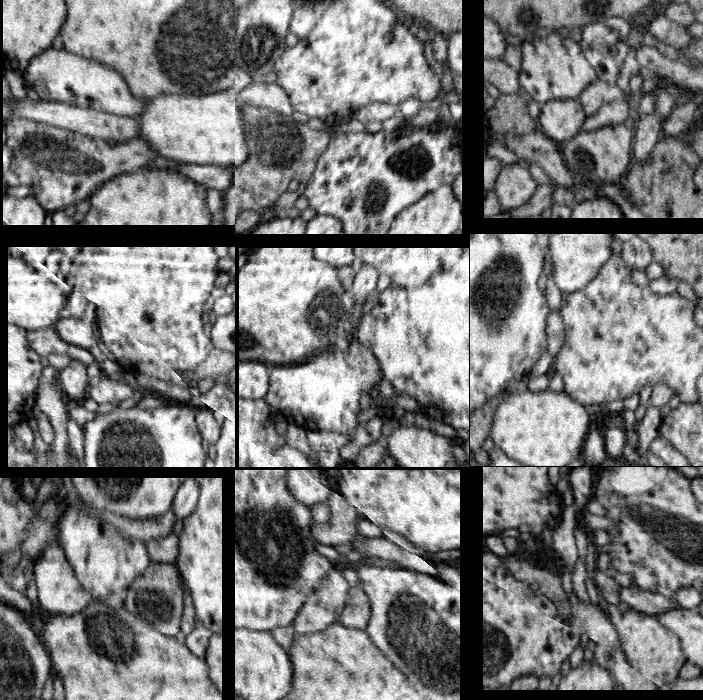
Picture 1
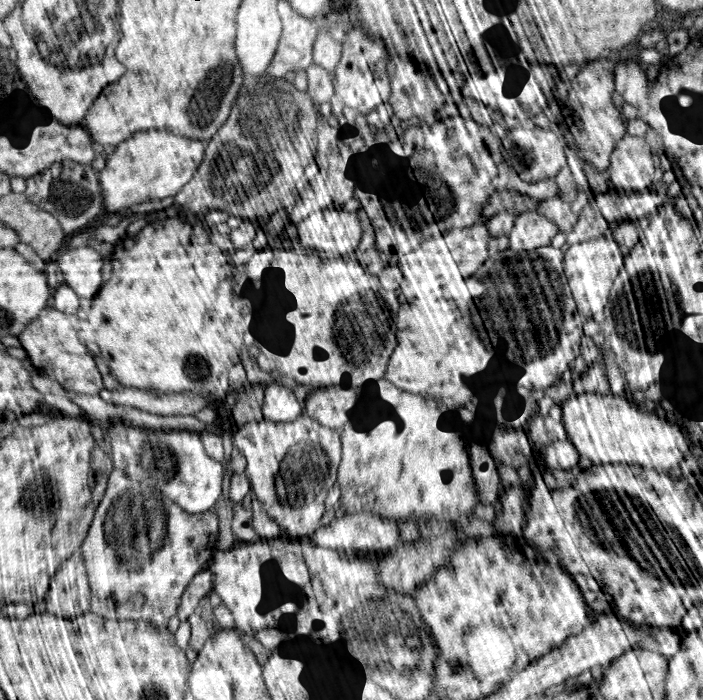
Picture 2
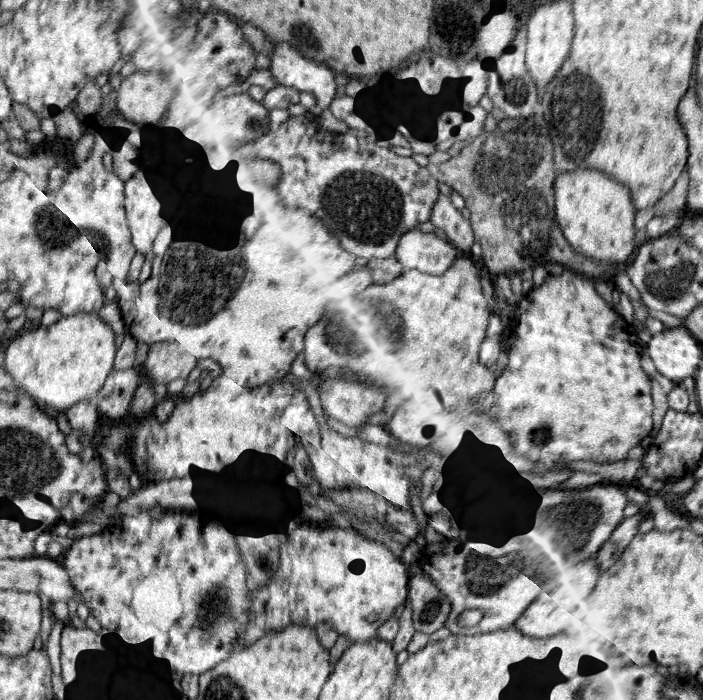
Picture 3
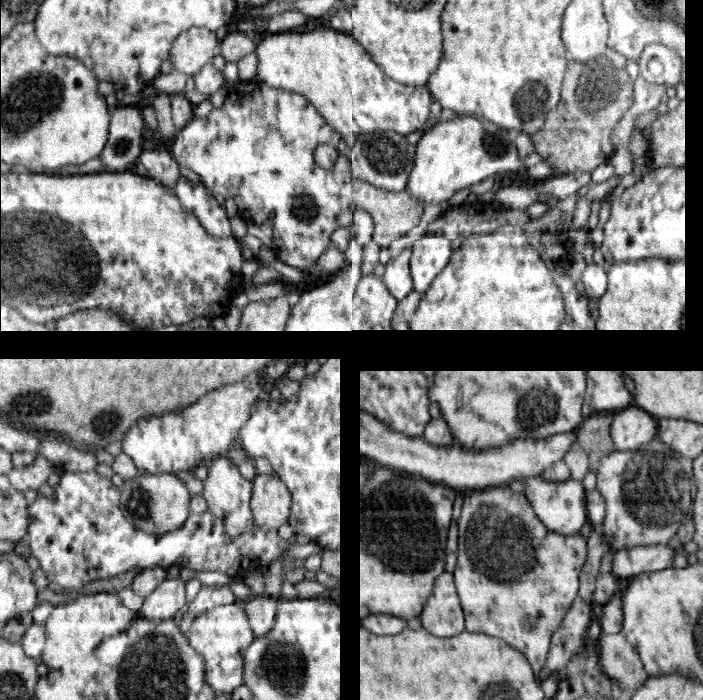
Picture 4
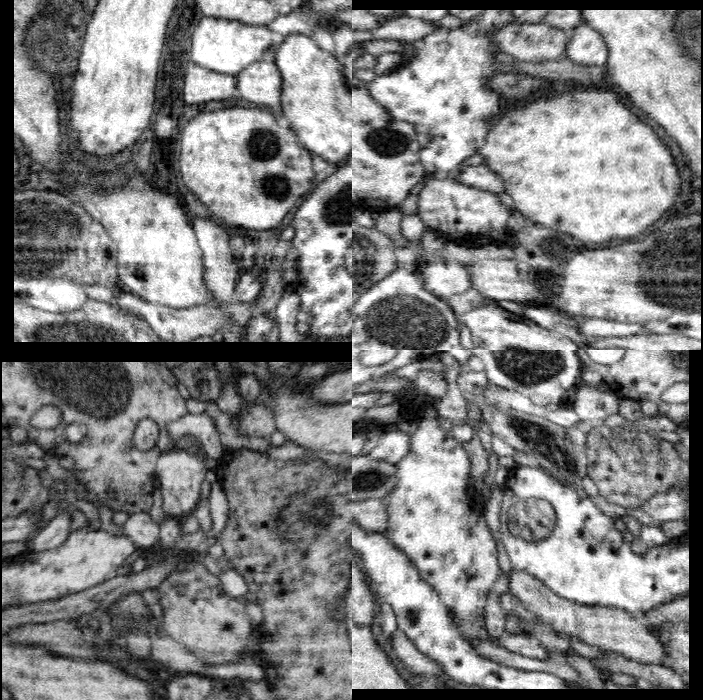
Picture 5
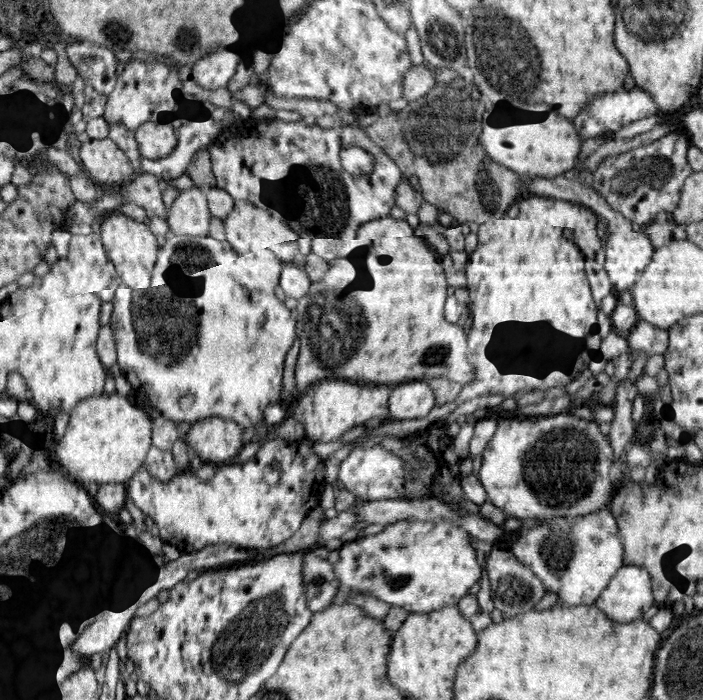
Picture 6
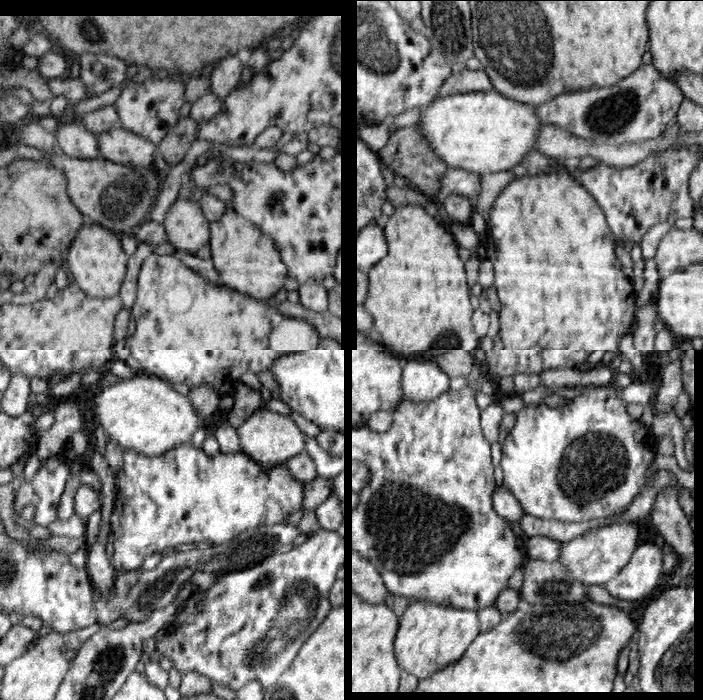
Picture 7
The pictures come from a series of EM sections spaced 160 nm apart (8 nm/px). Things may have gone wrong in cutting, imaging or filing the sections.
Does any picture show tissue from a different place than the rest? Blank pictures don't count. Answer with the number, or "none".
5

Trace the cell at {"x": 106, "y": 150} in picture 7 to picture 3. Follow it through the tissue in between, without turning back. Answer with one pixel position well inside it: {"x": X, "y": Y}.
{"x": 237, "y": 120}

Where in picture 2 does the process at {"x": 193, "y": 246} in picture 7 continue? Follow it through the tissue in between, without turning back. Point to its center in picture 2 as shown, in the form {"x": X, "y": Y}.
{"x": 532, "y": 232}

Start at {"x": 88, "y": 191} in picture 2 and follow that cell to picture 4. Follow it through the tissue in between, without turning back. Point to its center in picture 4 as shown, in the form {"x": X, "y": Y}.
{"x": 386, "y": 160}

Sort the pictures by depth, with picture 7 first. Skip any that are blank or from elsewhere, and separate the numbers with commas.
7, 1, 6, 3, 2, 4

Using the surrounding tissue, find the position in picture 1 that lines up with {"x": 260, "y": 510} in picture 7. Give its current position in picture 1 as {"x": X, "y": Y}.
{"x": 403, "y": 514}

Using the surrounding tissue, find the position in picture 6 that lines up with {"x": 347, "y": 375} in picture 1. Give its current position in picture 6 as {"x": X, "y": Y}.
{"x": 308, "y": 380}

